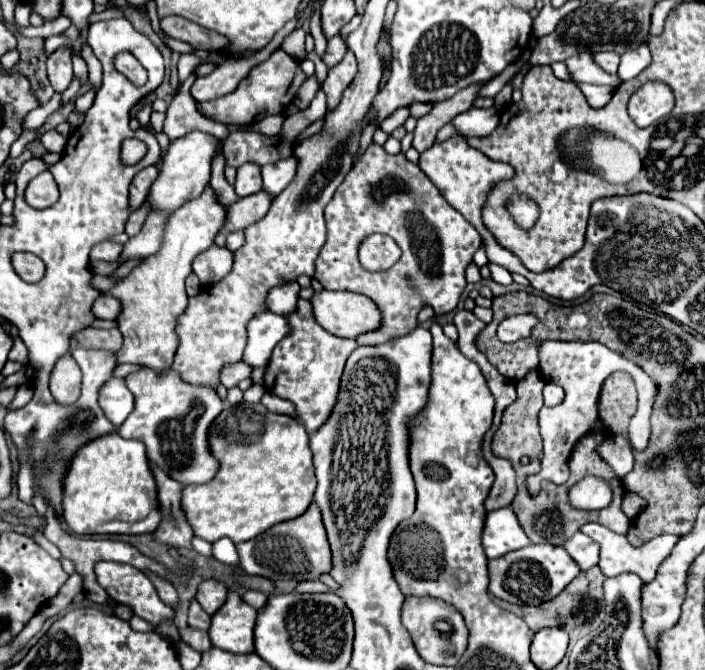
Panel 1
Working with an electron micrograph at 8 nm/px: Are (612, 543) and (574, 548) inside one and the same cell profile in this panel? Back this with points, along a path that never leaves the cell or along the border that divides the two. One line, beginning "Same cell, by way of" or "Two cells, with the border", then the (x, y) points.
Two cells, with the border (579, 531), (583, 534), (586, 534), (587, 536), (590, 536), (592, 540), (594, 540), (594, 542), (597, 542), (597, 544), (600, 546), (598, 565)

